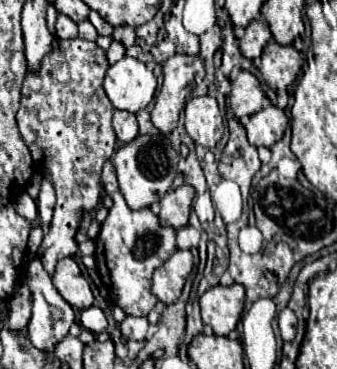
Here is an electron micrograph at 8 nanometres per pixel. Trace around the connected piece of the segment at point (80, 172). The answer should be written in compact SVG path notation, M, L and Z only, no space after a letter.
M55 39L51 53L45 55L37 73L27 73L21 89L21 107L17 113L19 131L31 149L39 169L49 173L57 191L53 221L37 251L43 267L53 275L55 263L67 255L79 253L75 235L83 213L95 211L103 197L101 169L115 153L115 131L111 127L113 105L103 91L103 77L109 69L105 51L95 41Z

